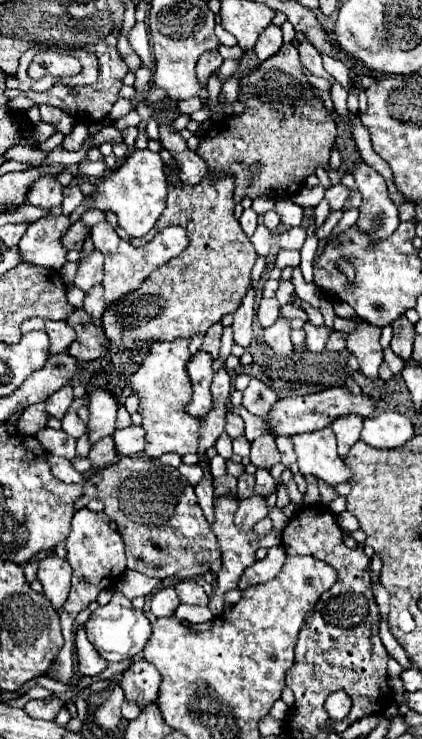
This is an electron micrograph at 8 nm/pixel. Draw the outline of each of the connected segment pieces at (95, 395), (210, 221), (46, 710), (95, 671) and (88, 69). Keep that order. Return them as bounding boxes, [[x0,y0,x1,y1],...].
[[86,388,118,444],[102,170,258,352],[24,700,64,720],[76,626,108,676],[61,50,98,86]]

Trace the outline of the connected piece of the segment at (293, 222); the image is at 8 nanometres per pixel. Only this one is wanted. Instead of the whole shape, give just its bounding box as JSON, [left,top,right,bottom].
[274,200,304,226]

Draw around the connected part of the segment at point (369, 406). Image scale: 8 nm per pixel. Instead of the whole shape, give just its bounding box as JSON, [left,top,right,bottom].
[268,388,374,438]

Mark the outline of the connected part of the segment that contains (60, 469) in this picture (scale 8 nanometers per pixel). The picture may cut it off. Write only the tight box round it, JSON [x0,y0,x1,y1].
[46,454,82,482]

